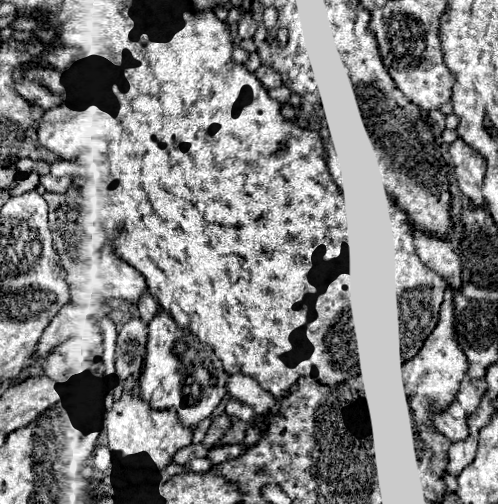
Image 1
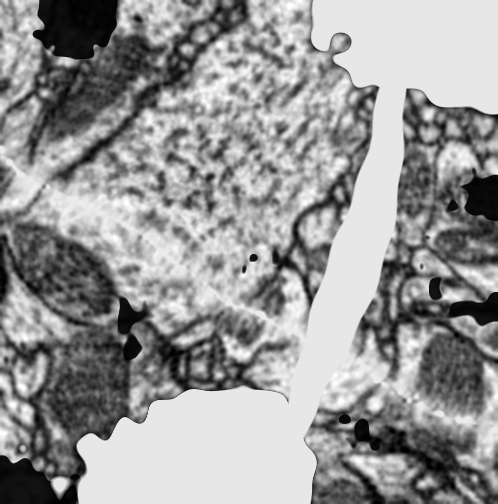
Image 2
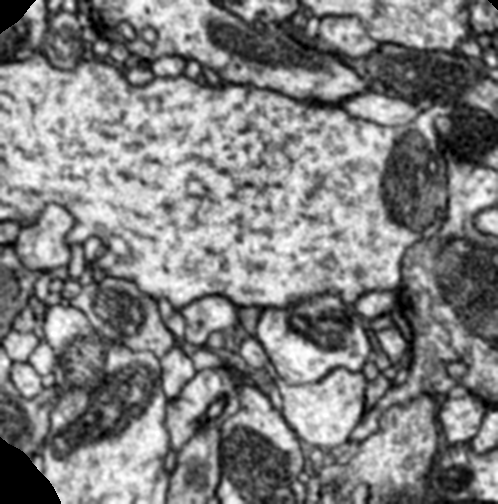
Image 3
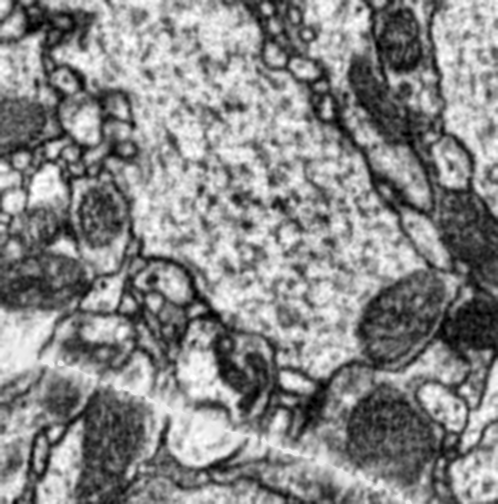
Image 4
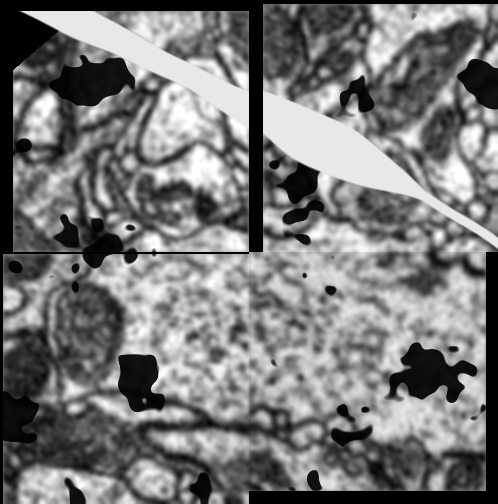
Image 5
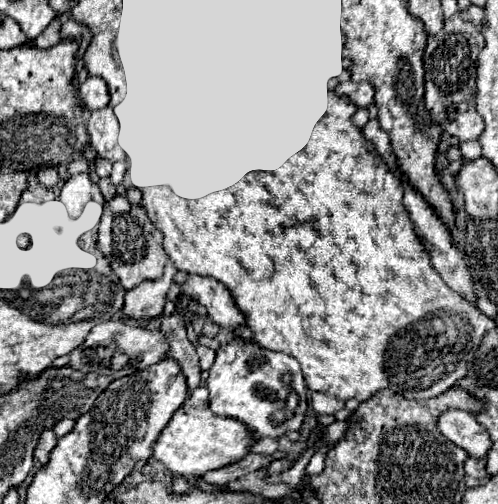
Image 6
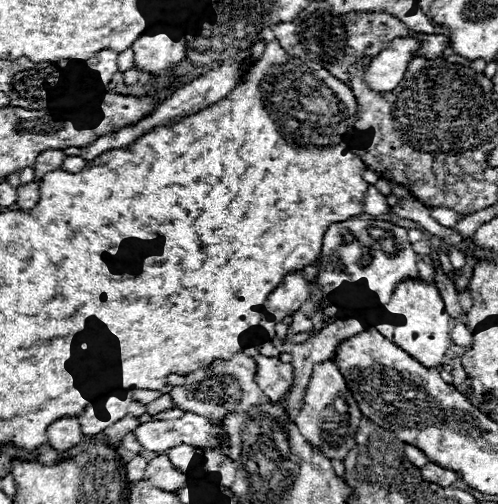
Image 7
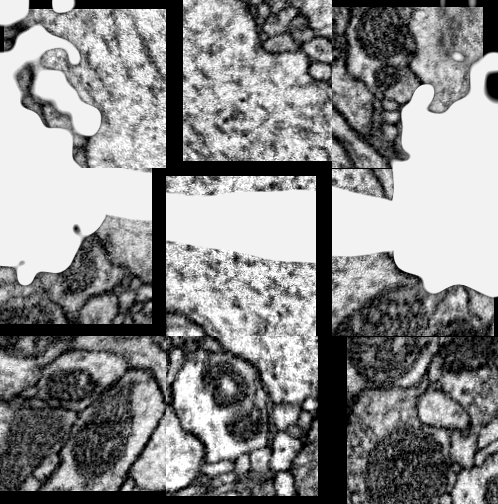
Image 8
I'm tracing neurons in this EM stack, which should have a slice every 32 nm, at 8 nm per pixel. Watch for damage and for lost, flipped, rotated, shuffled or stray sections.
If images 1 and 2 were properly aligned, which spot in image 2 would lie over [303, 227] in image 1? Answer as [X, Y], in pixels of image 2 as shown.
[144, 180]

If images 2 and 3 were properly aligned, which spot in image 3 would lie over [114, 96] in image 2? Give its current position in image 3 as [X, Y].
[269, 65]

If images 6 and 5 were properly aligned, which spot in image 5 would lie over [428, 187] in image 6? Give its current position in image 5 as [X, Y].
[195, 440]

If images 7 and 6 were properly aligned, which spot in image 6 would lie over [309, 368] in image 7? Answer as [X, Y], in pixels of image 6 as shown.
[156, 329]

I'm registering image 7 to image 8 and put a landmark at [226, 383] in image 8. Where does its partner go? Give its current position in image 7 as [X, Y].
[349, 254]

